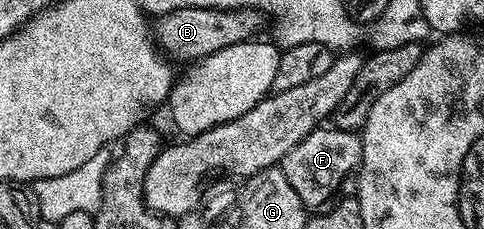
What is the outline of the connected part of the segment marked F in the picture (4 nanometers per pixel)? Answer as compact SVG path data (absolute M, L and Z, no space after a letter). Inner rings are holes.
M320 125L305 137L305 141L293 145L293 149L285 153L281 166L285 177L289 177L289 185L293 185L297 197L301 197L303 206L308 212L318 213L332 206L340 194L338 191L350 179L352 182L356 178L362 156L363 141L356 132L340 131L334 125Z

